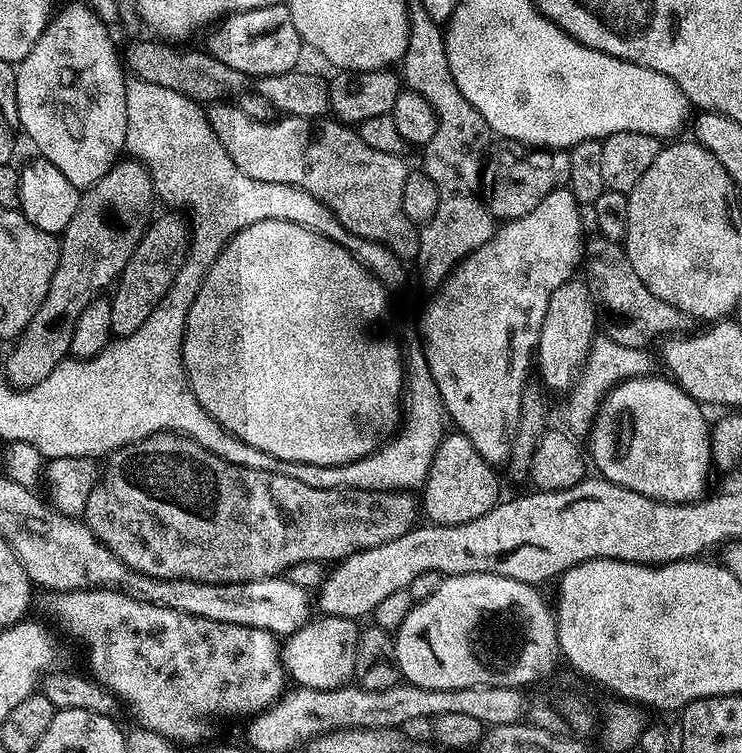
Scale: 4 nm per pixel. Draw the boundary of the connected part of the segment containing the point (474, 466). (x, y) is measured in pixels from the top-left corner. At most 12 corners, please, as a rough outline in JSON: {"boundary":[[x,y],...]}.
{"boundary":[[458,430],[422,489],[431,523],[474,522],[502,500],[497,469]]}

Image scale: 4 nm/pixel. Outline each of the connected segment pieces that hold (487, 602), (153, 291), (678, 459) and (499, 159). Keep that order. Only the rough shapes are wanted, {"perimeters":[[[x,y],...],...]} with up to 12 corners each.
{"perimeters":[[[445,578],[394,633],[407,683],[523,689],[561,655],[533,585]],[[187,219],[144,230],[111,293],[113,337],[150,318],[182,270]],[[657,374],[590,429],[601,477],[667,504],[709,491],[710,420]],[[515,142],[487,153],[482,195],[497,221],[567,185],[567,151]]]}

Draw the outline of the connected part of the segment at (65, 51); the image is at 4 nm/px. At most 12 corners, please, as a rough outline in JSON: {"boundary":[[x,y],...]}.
{"boundary":[[68,4],[16,69],[19,127],[78,190],[121,159],[126,68]]}

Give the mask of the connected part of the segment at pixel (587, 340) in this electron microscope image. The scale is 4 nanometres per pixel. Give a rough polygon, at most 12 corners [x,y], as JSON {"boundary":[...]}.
{"boundary":[[587,283],[550,294],[538,345],[545,389],[569,387],[598,332]]}

